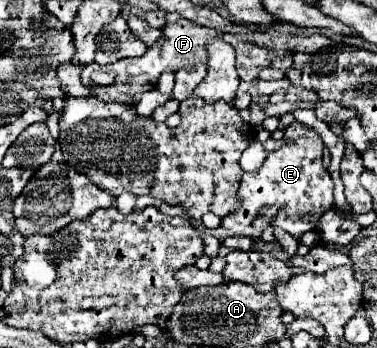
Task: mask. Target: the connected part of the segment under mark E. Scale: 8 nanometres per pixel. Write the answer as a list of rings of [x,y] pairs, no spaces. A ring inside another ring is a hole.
[[[295,120],[285,129],[285,138],[289,138],[291,142],[283,144],[275,152],[269,152],[259,172],[243,174],[237,192],[239,208],[221,220],[221,228],[229,230],[233,236],[243,234],[243,230],[253,222],[261,206],[277,204],[279,212],[271,224],[293,234],[295,238],[299,238],[303,232],[315,230],[321,214],[333,208],[333,180],[323,168],[325,146],[319,134]],[[305,132],[309,132],[309,136]]]

